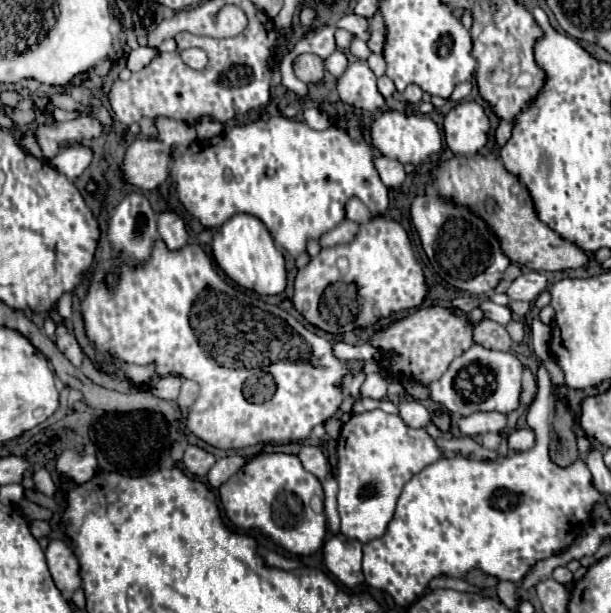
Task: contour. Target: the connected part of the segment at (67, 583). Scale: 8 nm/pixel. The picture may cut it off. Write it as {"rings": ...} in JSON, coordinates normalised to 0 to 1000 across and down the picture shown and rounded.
{"rings":[[[83,883],[74,899],[74,909],[77,909],[83,941],[100,964],[119,967],[123,961],[129,961],[133,925],[126,918],[119,896],[106,883]]]}

